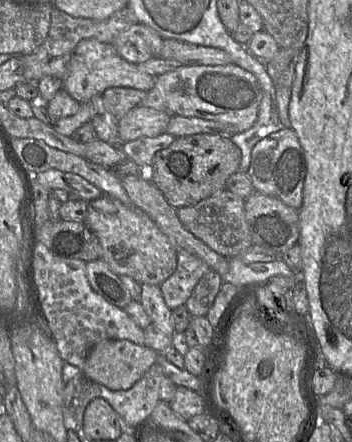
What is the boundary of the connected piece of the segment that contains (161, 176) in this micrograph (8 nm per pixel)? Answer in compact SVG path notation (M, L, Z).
M200 133L181 136L165 149L156 152L148 169L147 177L162 192L167 202L175 209L195 205L201 200L225 188L228 178L239 171L241 150L226 135Z

